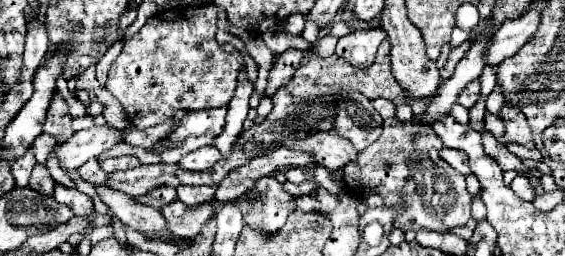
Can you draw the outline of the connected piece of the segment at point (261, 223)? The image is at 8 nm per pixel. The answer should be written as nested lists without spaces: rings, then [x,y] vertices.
[[[272,176],[260,178],[252,190],[254,190],[254,194],[260,192],[264,196],[264,200],[250,206],[244,196],[240,198],[244,222],[250,228],[258,228],[258,230],[264,230],[270,234],[278,231],[278,228],[282,228],[286,224],[286,216],[290,212],[294,212],[296,198],[290,196],[288,192],[284,192],[282,184]]]

